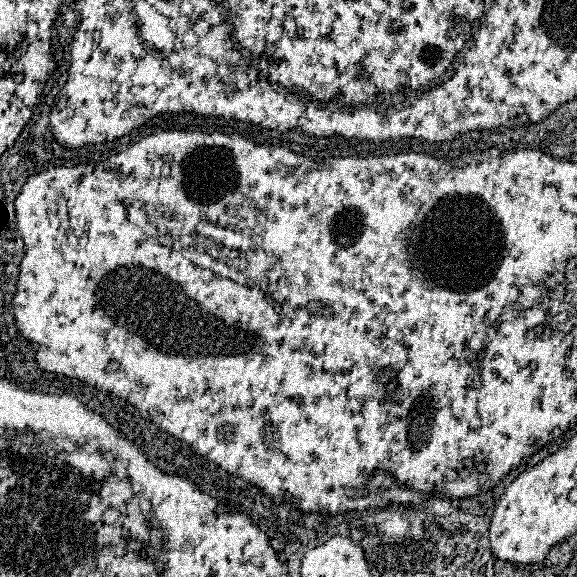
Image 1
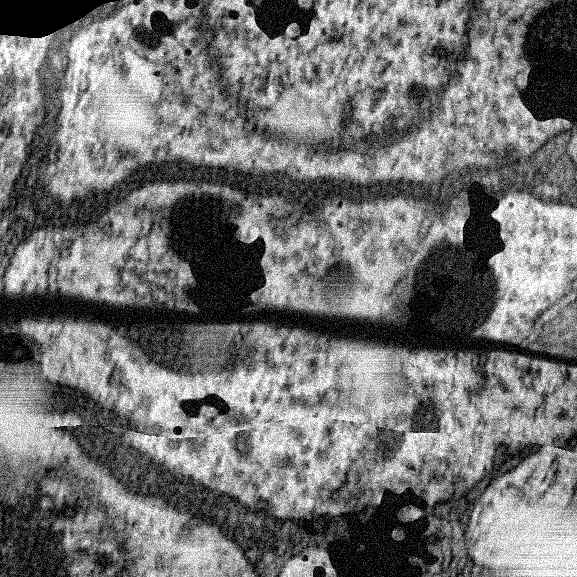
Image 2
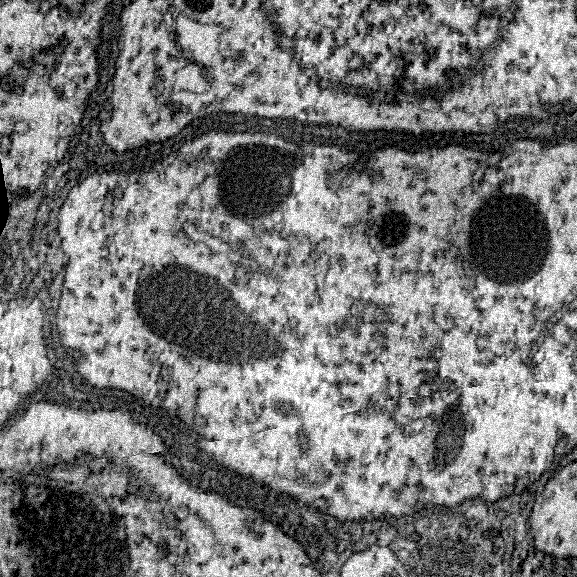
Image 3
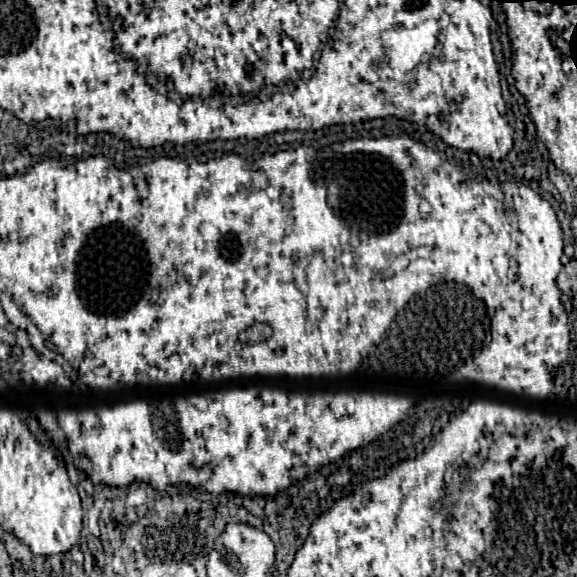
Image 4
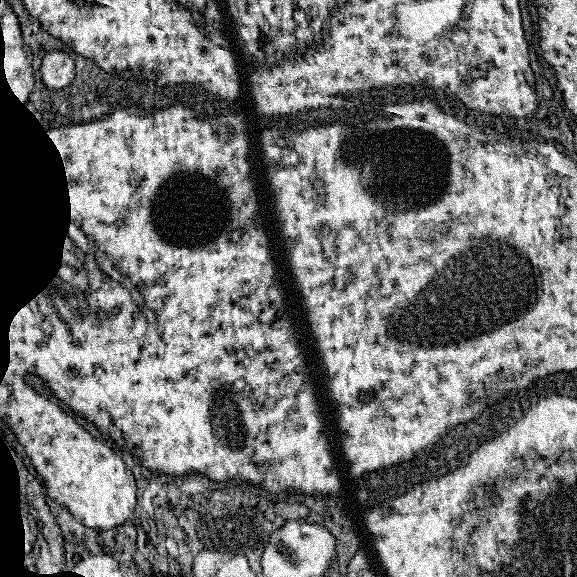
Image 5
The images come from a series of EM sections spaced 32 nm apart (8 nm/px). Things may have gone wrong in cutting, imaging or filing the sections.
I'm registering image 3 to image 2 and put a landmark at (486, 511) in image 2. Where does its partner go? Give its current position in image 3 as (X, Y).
(548, 502)

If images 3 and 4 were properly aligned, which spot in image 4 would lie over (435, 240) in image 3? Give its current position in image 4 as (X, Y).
(187, 262)

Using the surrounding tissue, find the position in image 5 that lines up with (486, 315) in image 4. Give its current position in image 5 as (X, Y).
(531, 275)

